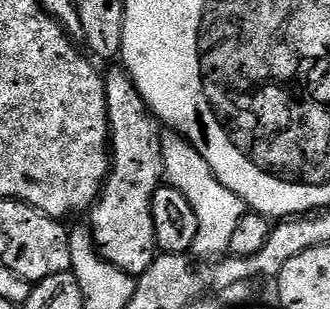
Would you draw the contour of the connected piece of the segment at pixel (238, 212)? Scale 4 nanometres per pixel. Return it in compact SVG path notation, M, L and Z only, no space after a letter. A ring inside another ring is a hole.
M175 133L169 136L162 145L164 179L167 186L178 189L178 193L182 193L182 197L186 197L190 205L194 205L194 213L198 213L198 237L194 237L191 254L196 257L223 256L238 221L242 221L246 213L244 202L234 193L230 193L230 189L226 189L226 185L218 181L218 177L214 177L210 165L206 165L206 157L202 157L202 153L194 149L194 145Z

